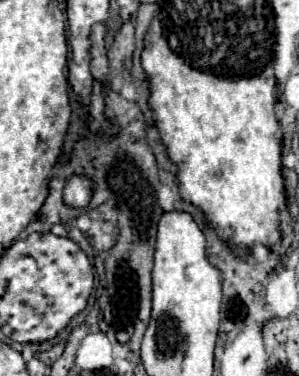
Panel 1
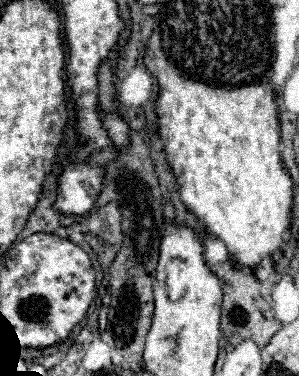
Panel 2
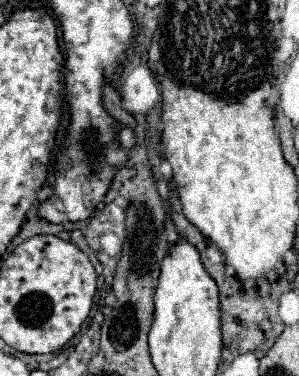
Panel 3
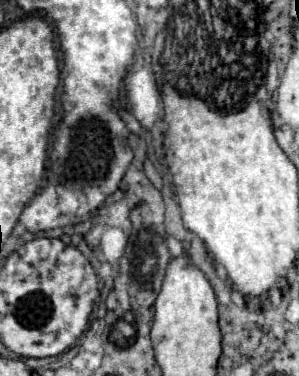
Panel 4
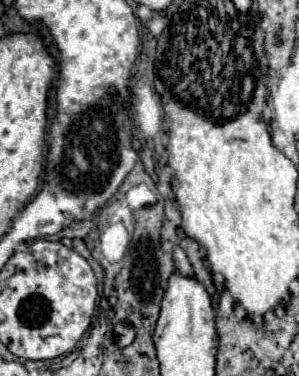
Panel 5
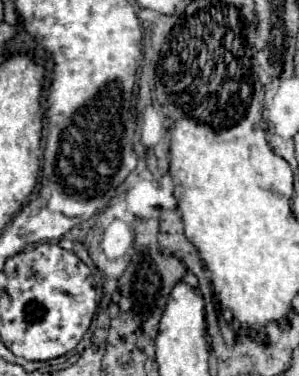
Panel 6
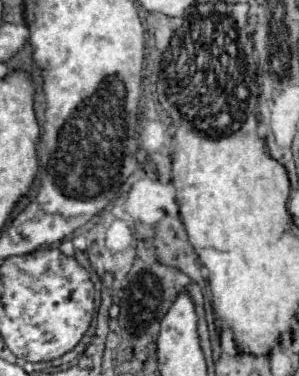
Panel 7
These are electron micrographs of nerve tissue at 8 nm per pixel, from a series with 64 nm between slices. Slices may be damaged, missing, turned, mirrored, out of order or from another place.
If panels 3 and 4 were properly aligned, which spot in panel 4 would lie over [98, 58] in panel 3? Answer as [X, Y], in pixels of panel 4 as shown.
[98, 58]

